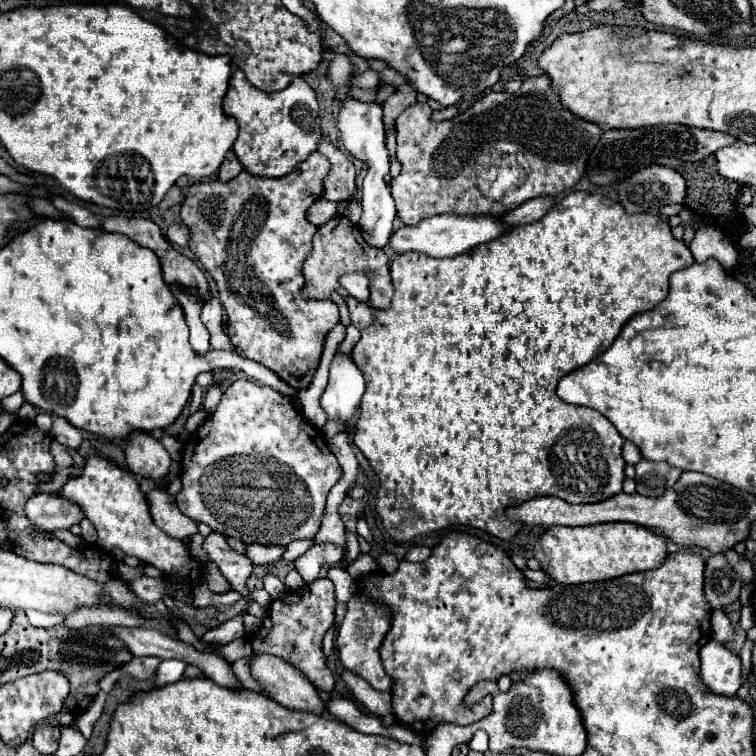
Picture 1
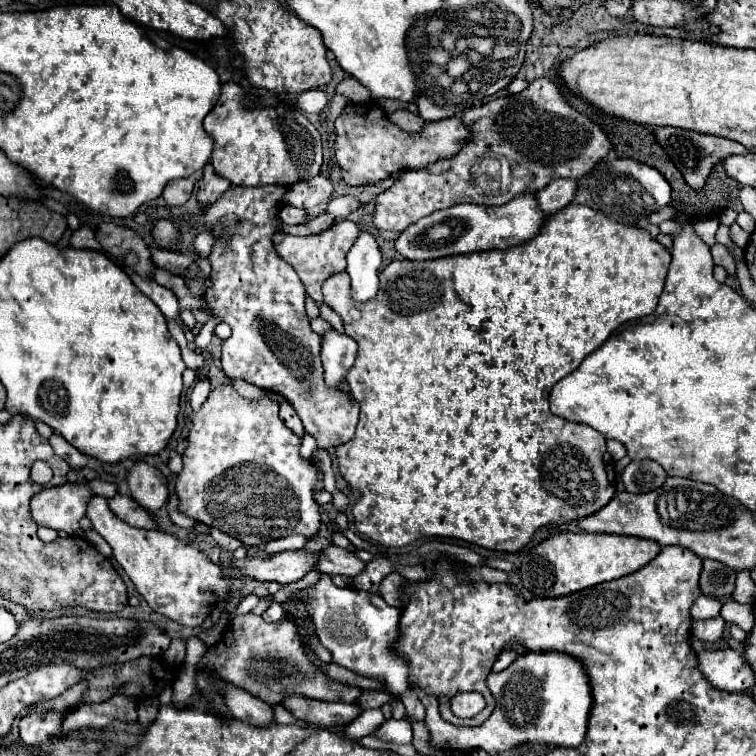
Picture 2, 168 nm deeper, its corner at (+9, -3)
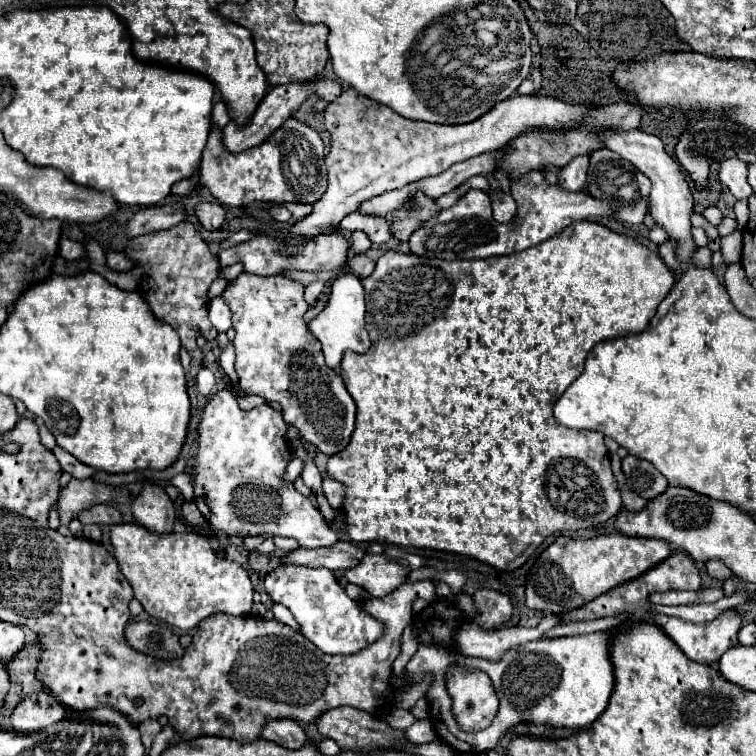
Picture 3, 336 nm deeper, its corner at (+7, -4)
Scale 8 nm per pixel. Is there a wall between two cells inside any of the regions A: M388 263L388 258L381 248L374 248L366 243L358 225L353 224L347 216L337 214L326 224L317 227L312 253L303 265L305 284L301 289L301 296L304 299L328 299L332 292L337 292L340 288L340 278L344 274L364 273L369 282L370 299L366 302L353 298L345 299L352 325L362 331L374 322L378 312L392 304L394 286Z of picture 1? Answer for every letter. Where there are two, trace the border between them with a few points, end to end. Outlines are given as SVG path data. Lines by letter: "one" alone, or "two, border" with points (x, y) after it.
A: one

